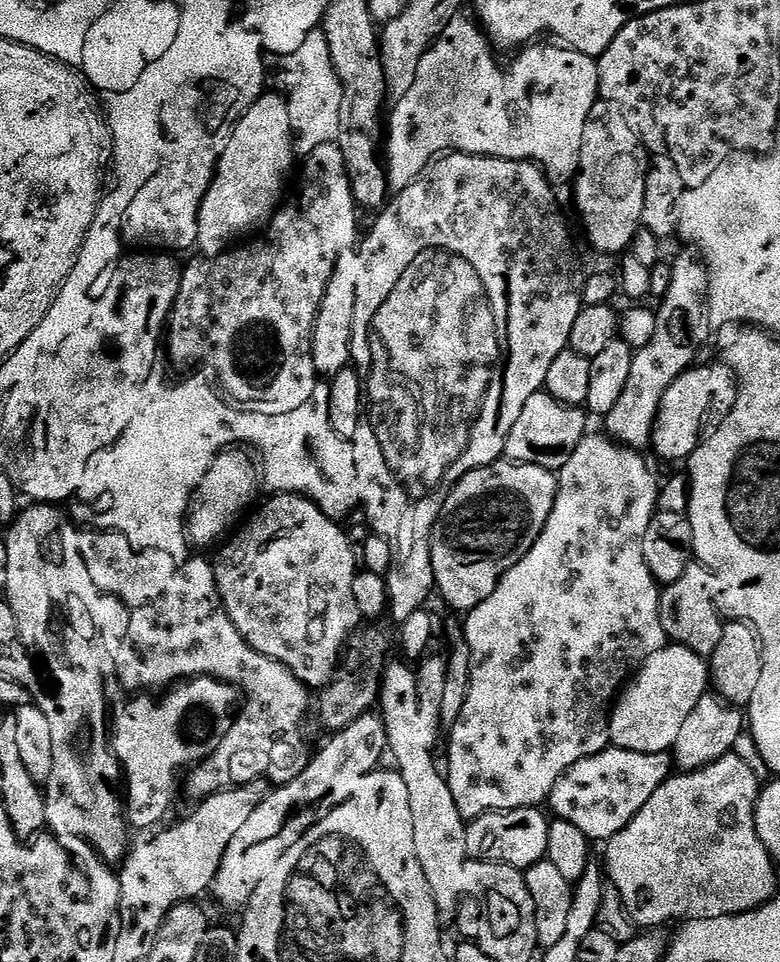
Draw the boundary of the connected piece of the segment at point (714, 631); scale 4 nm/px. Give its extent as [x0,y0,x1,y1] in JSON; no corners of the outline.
[660,562,725,658]

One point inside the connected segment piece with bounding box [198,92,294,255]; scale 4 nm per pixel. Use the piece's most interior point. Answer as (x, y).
(244, 189)

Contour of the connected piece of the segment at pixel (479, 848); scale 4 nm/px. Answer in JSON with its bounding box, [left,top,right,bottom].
[466,808,549,870]

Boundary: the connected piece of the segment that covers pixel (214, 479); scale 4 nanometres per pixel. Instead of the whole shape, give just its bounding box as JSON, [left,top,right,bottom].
[186,450,258,548]

